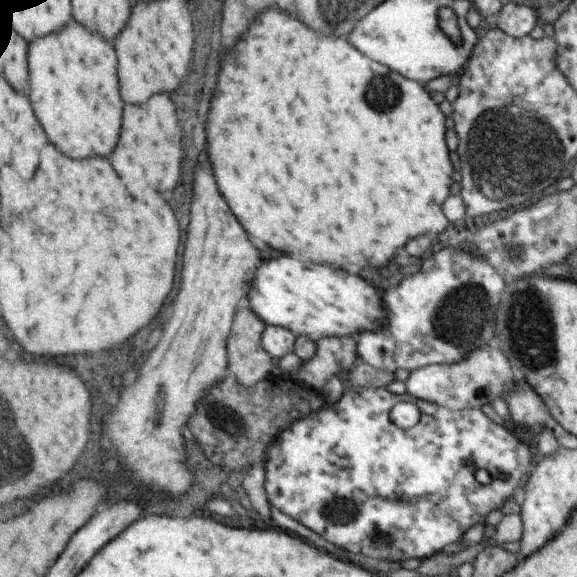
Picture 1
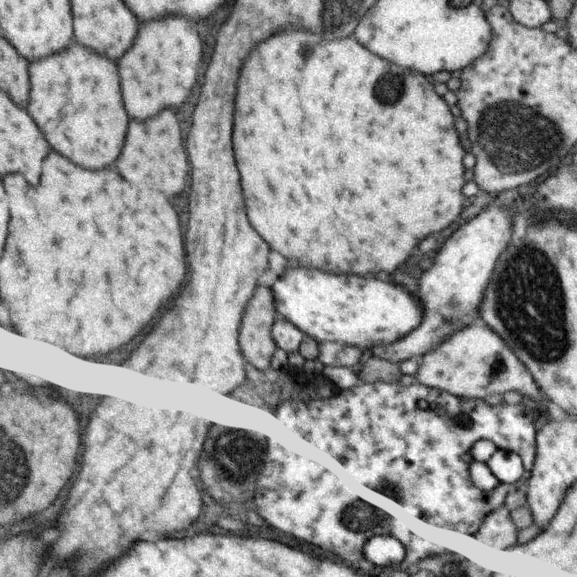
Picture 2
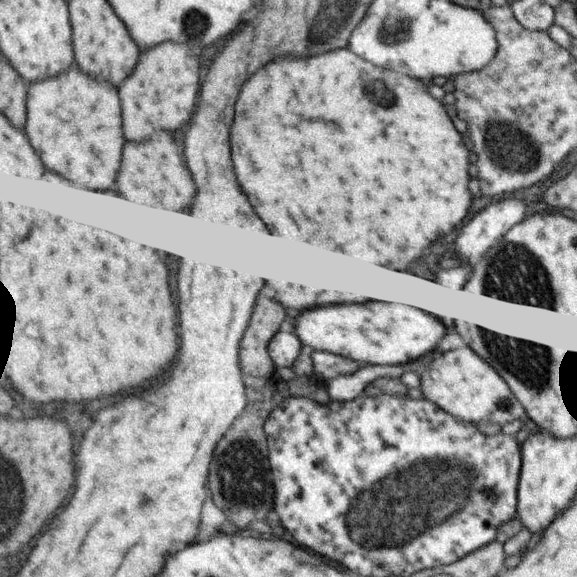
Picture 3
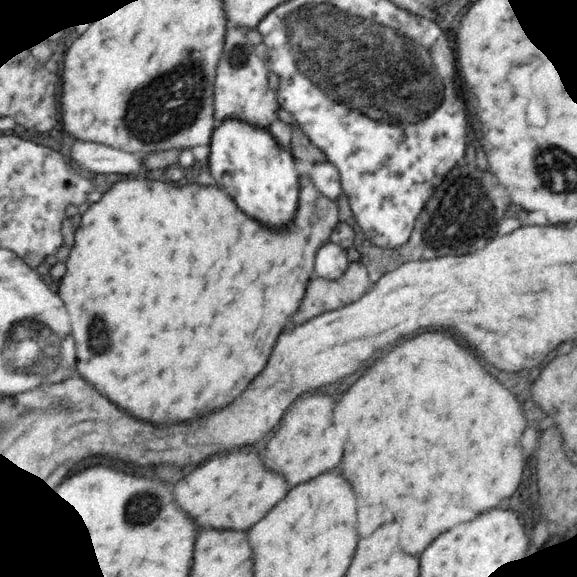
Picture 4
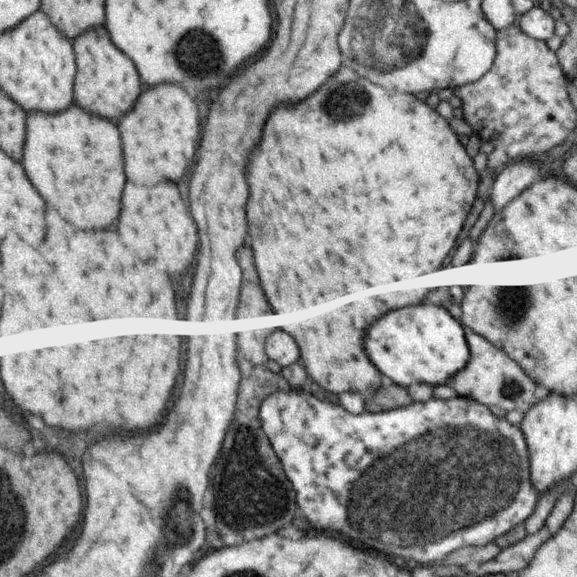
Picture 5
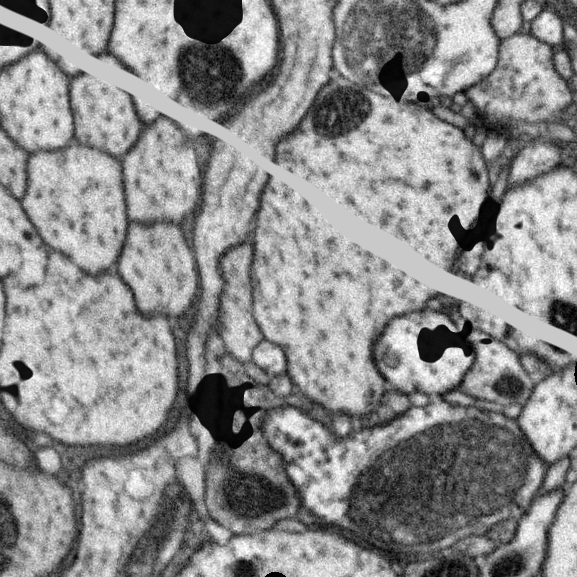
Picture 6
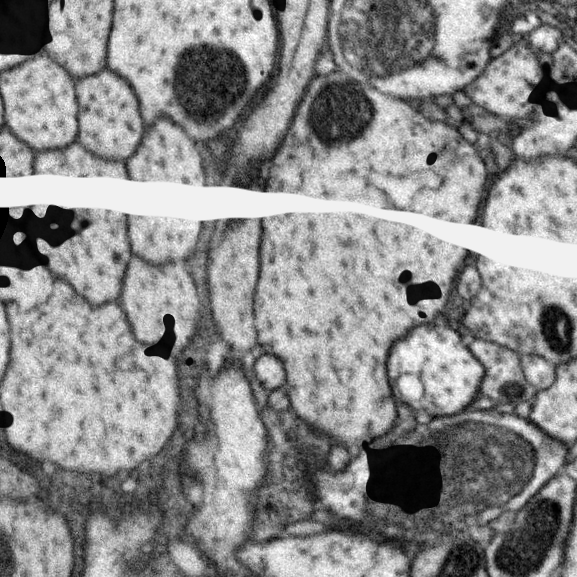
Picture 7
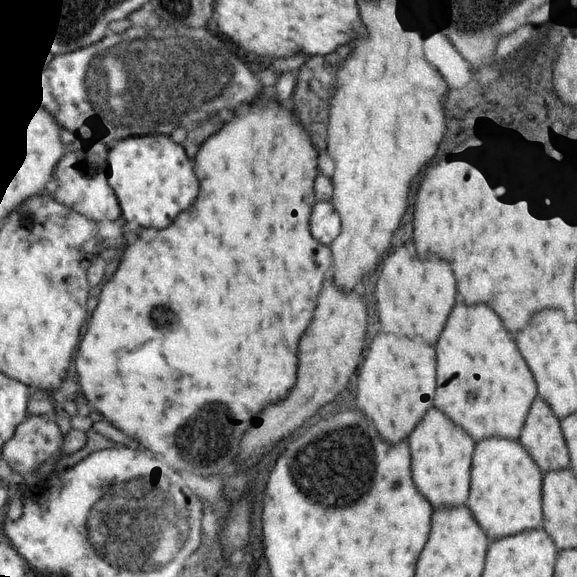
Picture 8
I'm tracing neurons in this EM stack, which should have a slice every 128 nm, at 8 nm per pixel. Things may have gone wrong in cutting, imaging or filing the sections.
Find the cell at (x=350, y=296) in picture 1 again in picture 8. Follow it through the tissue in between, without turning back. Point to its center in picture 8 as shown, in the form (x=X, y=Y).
(x=153, y=178)

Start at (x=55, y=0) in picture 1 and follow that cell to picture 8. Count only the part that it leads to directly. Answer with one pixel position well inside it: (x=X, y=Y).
(x=504, y=497)

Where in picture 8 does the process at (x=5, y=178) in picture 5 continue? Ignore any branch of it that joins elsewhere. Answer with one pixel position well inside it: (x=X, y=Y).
(x=562, y=361)

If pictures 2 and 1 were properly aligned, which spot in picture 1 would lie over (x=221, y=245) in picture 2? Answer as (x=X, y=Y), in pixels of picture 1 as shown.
(x=215, y=258)

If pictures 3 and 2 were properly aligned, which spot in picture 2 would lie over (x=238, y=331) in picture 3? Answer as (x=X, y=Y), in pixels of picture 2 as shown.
(x=245, y=307)

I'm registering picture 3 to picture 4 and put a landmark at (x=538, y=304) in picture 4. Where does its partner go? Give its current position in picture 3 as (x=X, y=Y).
(x=126, y=497)

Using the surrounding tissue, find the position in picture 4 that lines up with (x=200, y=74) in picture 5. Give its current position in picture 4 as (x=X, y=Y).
(x=174, y=480)

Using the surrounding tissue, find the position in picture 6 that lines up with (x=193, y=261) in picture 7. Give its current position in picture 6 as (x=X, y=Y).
(x=193, y=249)

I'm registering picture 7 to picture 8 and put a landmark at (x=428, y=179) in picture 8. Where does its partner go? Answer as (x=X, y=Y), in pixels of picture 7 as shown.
(x=172, y=436)

